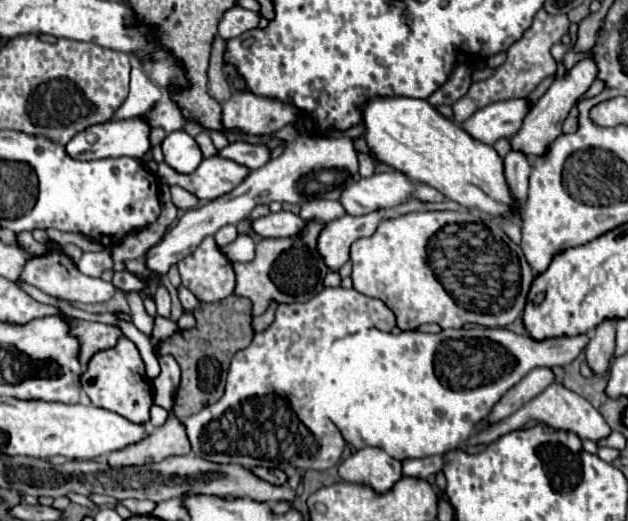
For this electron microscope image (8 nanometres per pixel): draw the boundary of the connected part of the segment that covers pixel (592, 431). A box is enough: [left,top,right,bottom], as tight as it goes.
[469,383,611,445]

